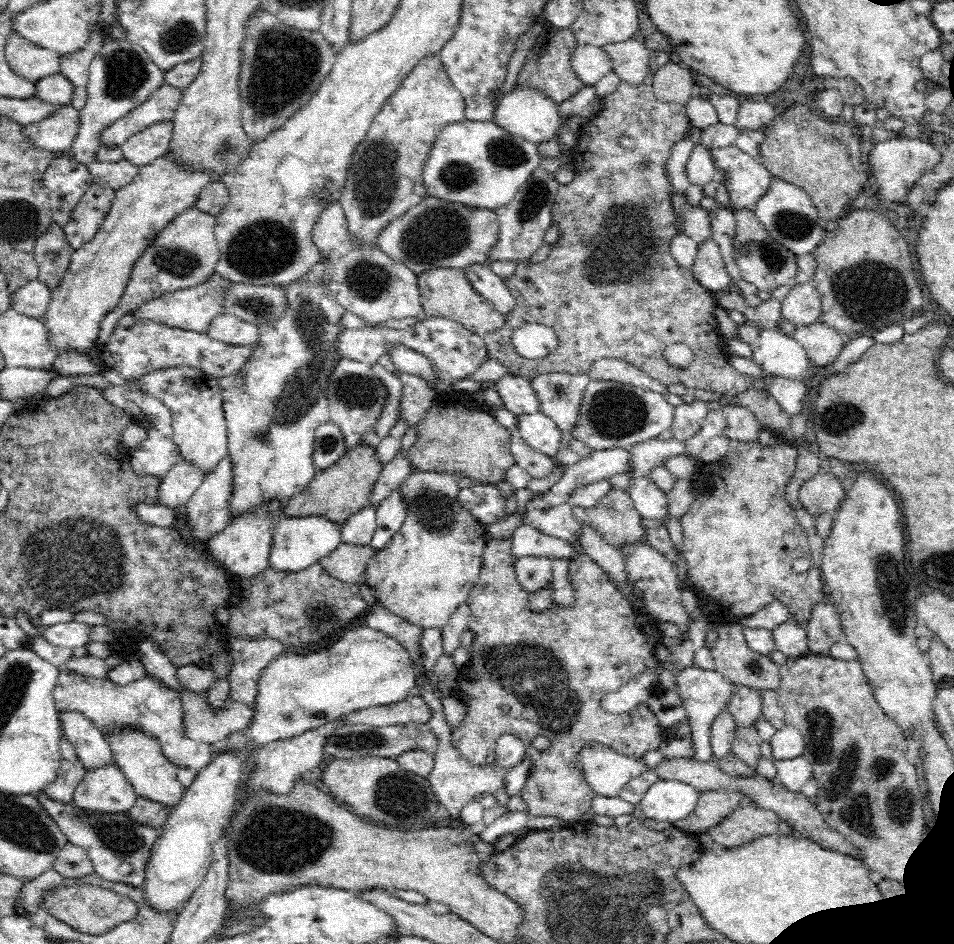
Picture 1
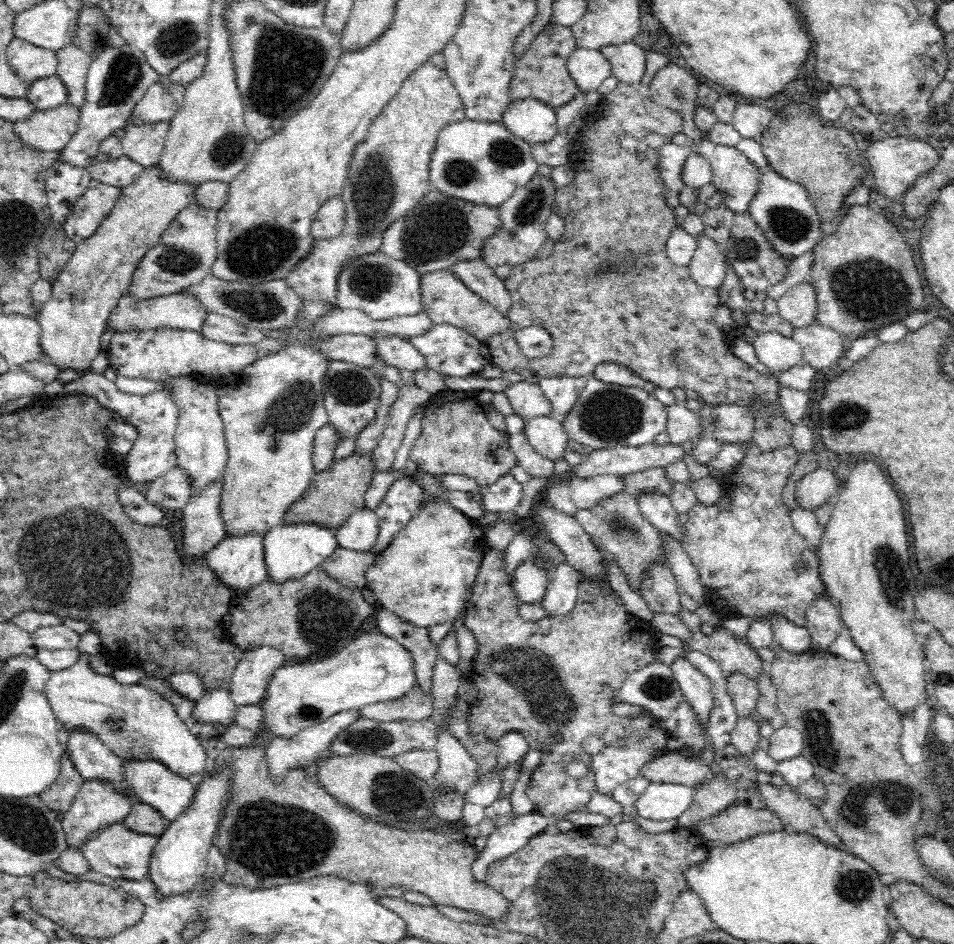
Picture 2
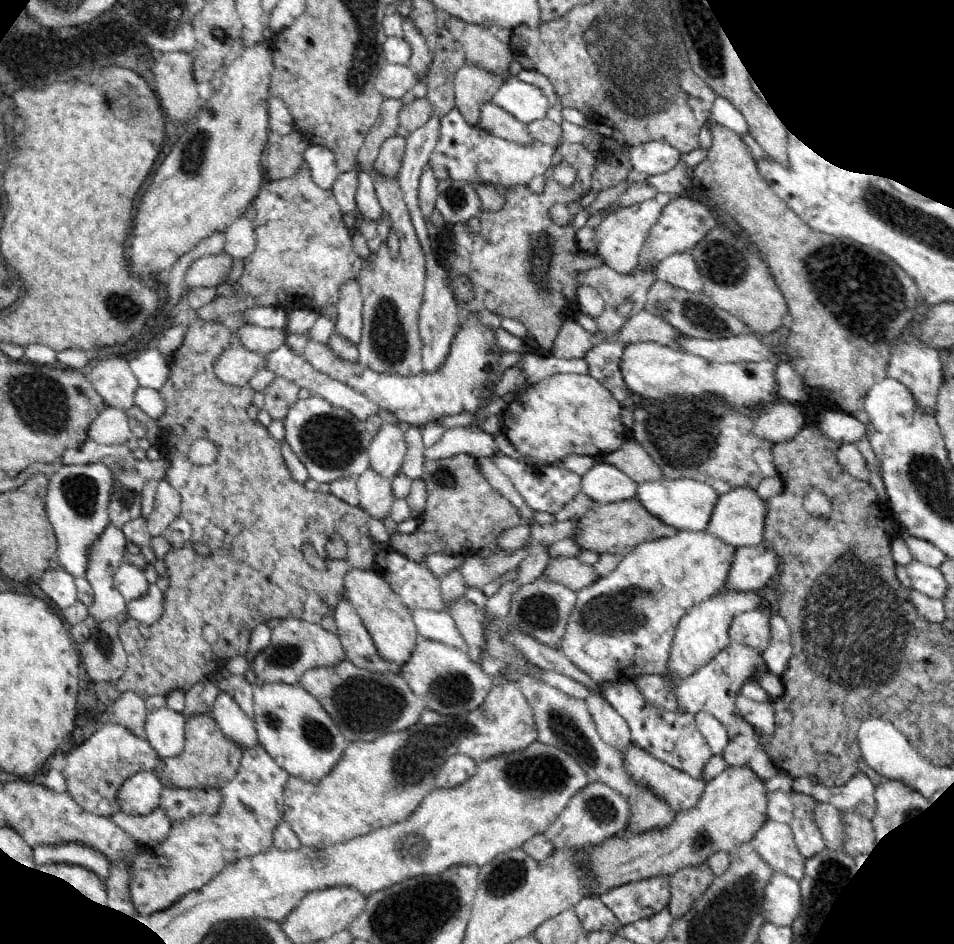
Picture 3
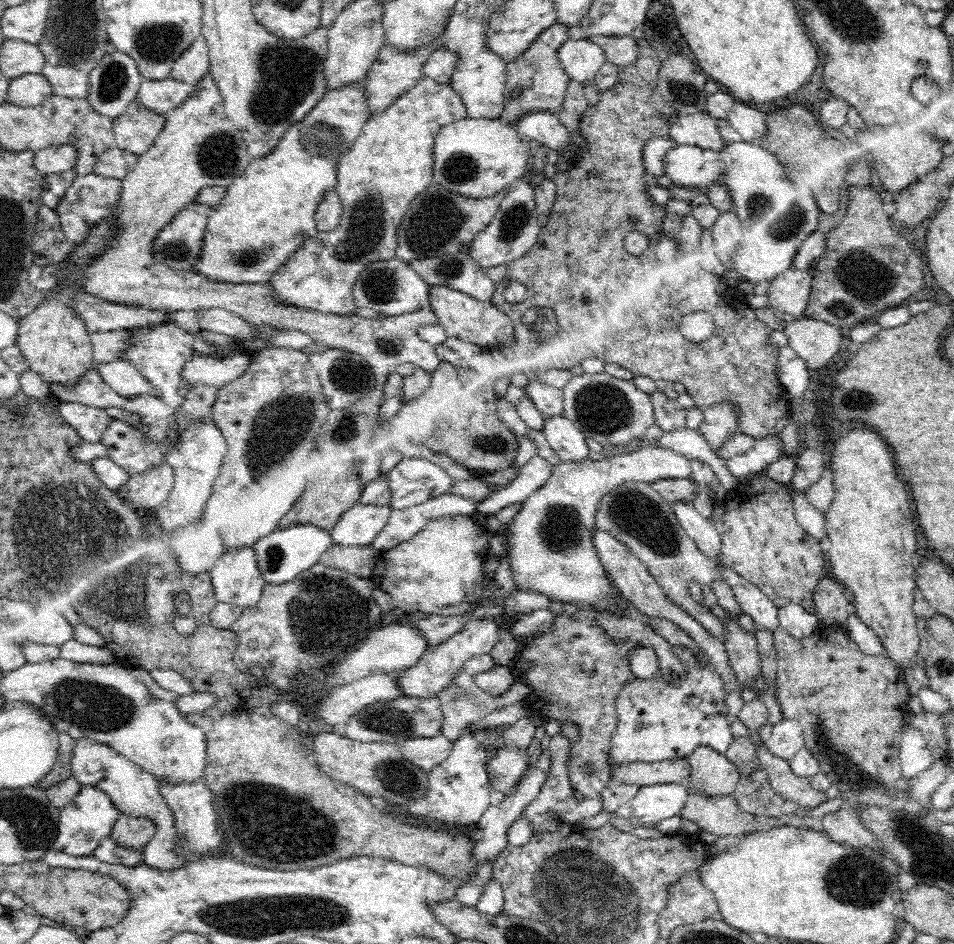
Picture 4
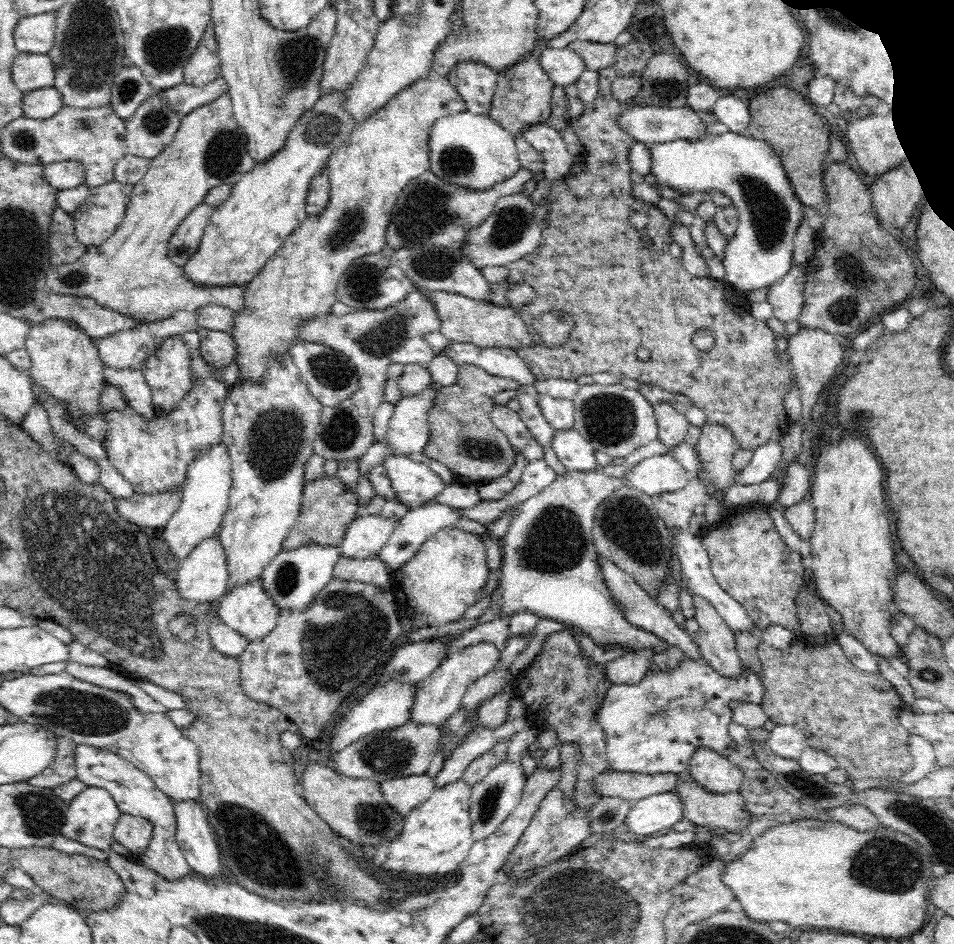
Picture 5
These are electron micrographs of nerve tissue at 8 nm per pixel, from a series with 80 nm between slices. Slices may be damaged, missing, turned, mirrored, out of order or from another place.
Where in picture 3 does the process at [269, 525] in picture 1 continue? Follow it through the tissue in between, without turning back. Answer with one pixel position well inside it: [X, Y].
[739, 515]

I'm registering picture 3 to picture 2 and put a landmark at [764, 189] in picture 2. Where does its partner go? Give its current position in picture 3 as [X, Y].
[80, 530]

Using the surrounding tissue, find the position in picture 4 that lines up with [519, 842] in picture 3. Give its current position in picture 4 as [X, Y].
[229, 190]

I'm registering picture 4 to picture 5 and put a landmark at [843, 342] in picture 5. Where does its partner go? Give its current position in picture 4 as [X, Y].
[844, 333]

